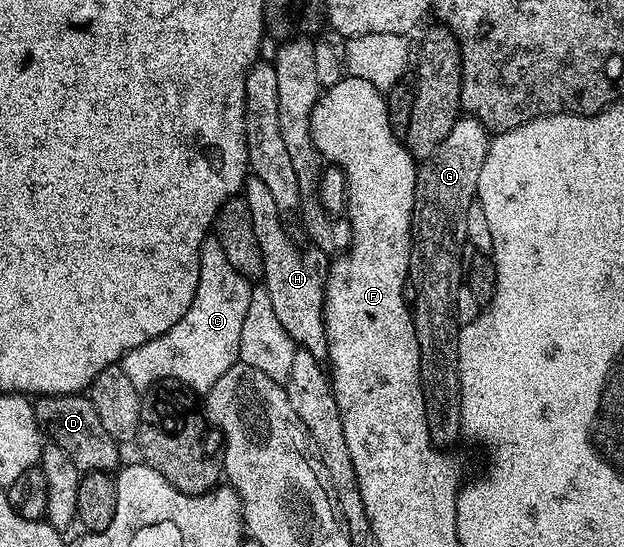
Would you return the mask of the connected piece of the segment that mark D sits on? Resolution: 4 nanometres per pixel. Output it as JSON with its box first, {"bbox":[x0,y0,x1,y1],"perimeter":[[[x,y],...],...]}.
{"bbox":[35,394,121,473],"perimeter":[[[84,394],[71,396],[41,396],[35,401],[36,421],[46,433],[47,439],[68,452],[81,473],[115,473],[121,467],[121,445],[102,426],[98,410],[94,410],[91,399]]]}

